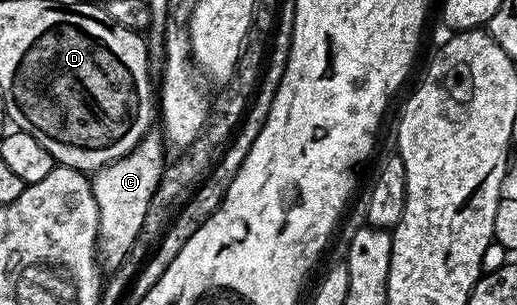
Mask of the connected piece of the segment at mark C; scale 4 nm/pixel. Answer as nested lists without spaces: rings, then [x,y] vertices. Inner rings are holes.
[[[149,130],[129,154],[106,164],[91,178],[91,189],[97,199],[98,242],[96,256],[104,270],[115,270],[134,246],[142,228],[146,227],[149,202],[159,185],[167,162],[167,150],[162,133]]]

